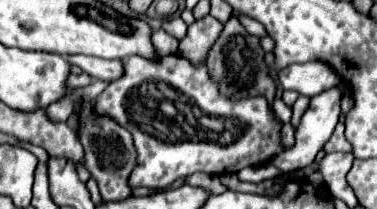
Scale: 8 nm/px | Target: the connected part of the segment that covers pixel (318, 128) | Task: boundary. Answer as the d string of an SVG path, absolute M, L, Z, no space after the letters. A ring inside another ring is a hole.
M331 88L331 90L325 90L317 96L313 96L309 100L309 108L305 110L297 130L295 130L295 146L287 152L281 152L279 158L273 158L271 164L277 166L283 174L287 172L297 172L297 170L303 170L305 166L309 166L317 152L323 148L323 144L329 140L329 136L333 134L335 126L337 126L337 120L339 120L339 102L341 102L341 94L337 88Z

